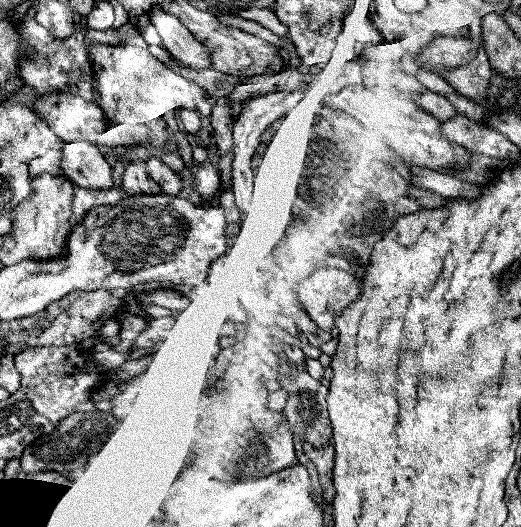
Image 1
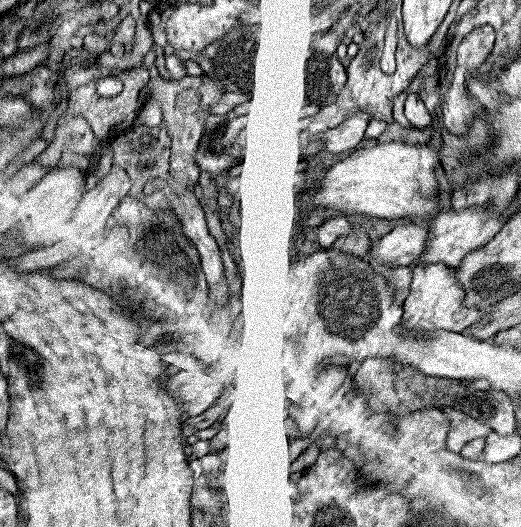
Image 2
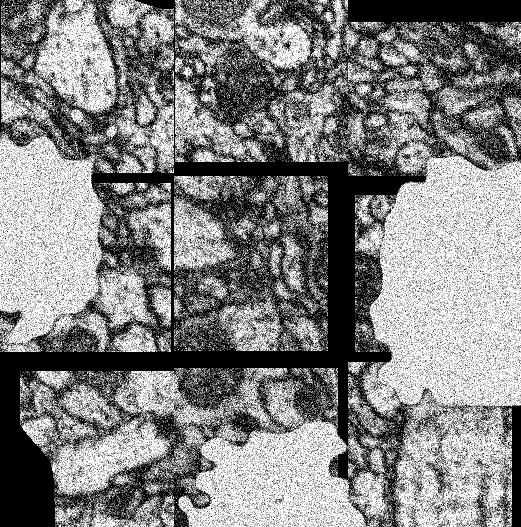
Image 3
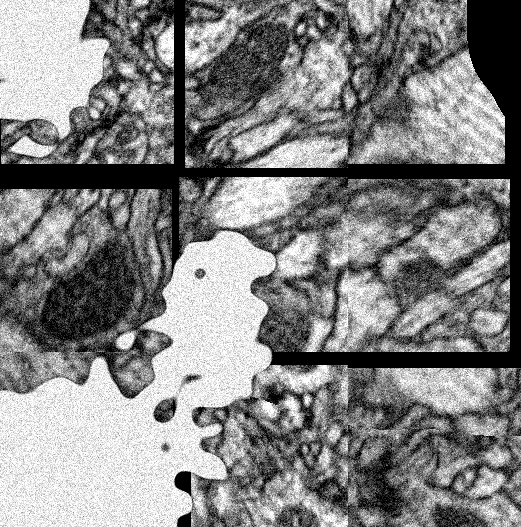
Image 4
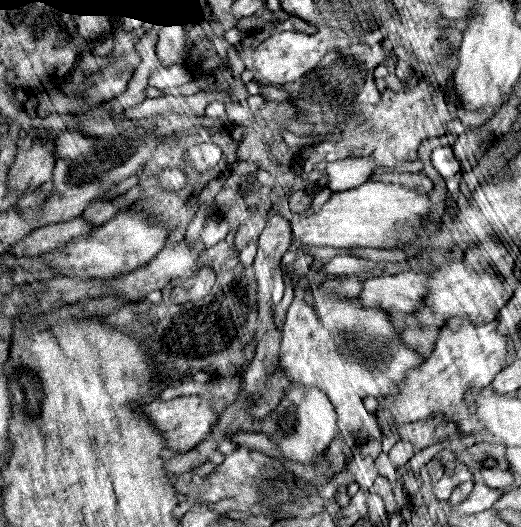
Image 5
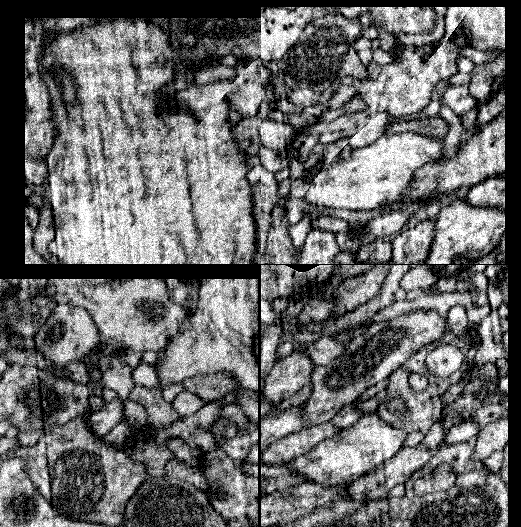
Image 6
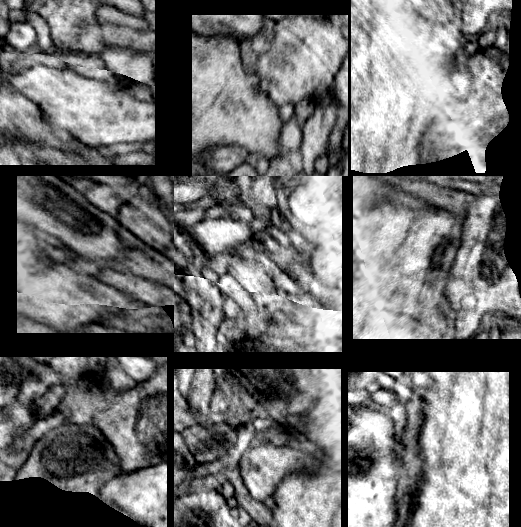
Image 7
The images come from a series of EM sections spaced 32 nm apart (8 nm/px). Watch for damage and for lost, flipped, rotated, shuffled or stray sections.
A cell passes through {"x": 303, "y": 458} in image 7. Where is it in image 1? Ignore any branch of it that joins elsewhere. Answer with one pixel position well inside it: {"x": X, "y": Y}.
{"x": 328, "y": 291}

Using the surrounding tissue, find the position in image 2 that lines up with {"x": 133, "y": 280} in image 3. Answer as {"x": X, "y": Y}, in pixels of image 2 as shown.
{"x": 439, "y": 225}

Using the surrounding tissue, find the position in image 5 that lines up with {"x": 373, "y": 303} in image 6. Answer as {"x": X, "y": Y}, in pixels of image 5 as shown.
{"x": 118, "y": 100}

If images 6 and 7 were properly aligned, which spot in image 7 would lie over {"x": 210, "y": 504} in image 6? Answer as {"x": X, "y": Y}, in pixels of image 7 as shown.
{"x": 31, "y": 453}

